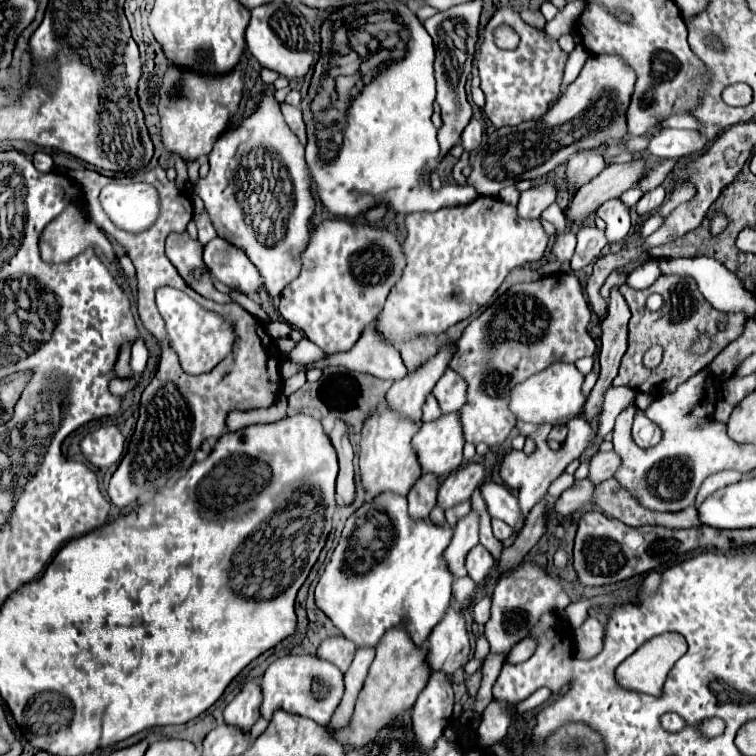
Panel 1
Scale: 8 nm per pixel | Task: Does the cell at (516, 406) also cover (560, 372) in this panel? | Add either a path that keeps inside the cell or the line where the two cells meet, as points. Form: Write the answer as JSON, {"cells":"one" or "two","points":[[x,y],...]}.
{"cells":"one","points":[[558,382]]}

